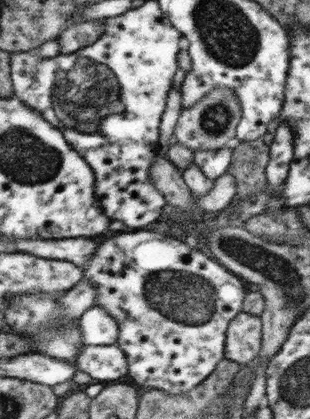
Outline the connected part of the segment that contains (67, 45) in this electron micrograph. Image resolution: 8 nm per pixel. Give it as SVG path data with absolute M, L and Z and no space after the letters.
M99 19L63 26L58 35L59 54L73 53L92 44L103 33L103 22Z

